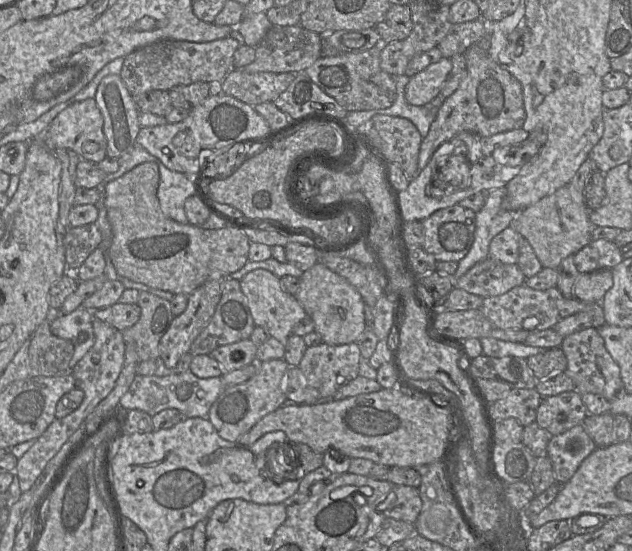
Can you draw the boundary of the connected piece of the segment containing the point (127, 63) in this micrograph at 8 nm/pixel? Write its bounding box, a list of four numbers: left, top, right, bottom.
[119,37,239,98]

